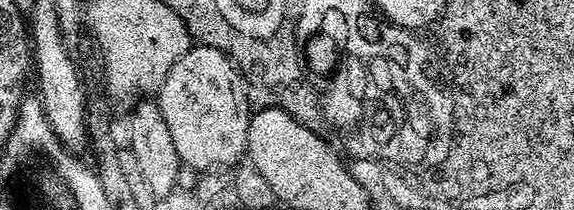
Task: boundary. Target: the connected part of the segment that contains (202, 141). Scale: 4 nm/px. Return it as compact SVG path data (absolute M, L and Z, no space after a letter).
M190 46L187 54L171 66L155 102L184 167L201 174L224 170L246 155L251 112L245 109L247 100L242 89L237 89L237 80L239 84L236 64L214 48Z

